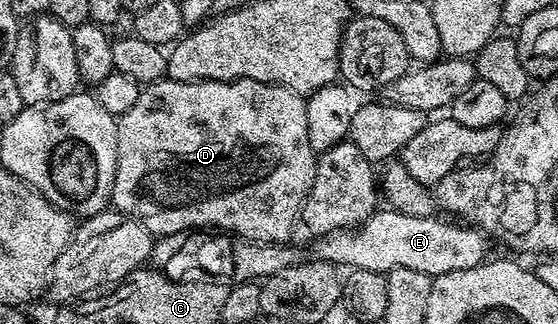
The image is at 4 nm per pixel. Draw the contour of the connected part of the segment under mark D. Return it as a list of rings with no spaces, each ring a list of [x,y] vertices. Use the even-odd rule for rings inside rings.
[[[166,77],[160,82],[148,83],[142,89],[134,106],[120,115],[117,127],[117,175],[113,185],[112,205],[131,218],[138,218],[154,236],[161,234],[180,235],[182,230],[216,228],[221,232],[234,230],[242,239],[254,242],[288,243],[293,234],[293,225],[298,225],[299,215],[319,178],[319,154],[314,141],[308,136],[308,108],[306,99],[296,90],[290,90],[276,82],[256,82],[240,78],[234,82],[180,82]]]

